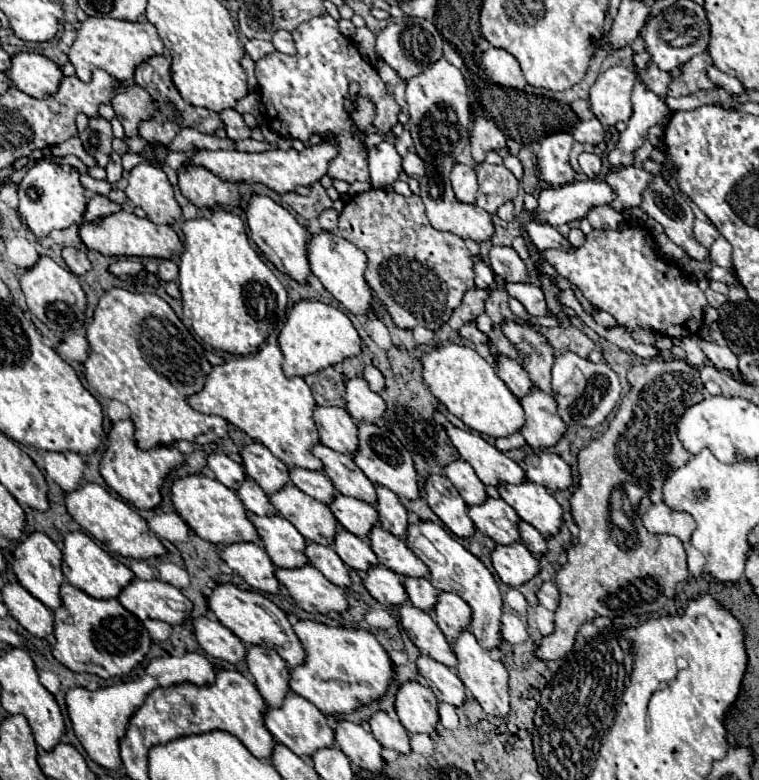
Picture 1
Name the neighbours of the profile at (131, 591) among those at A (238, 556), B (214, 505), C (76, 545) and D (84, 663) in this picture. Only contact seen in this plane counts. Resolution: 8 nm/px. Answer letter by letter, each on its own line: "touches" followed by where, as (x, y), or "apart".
A: apart
B: apart
C: touches (125, 585)
D: touches (128, 610)

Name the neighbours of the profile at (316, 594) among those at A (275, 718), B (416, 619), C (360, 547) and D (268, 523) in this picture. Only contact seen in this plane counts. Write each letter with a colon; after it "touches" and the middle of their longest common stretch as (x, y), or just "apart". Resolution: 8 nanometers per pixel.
A: apart
B: apart
C: apart
D: touches (291, 567)

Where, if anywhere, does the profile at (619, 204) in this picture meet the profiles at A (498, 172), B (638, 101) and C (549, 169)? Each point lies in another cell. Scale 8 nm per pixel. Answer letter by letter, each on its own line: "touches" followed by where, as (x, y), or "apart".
A: apart
B: touches (621, 165)
C: apart

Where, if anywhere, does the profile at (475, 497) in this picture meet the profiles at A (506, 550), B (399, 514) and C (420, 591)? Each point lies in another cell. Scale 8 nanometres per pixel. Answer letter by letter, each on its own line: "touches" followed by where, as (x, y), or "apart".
A: apart
B: apart
C: apart

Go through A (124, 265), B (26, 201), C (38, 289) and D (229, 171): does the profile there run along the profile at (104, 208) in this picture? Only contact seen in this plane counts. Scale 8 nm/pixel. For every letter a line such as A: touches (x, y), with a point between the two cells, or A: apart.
A: apart
B: touches (86, 207)
C: apart
D: apart

